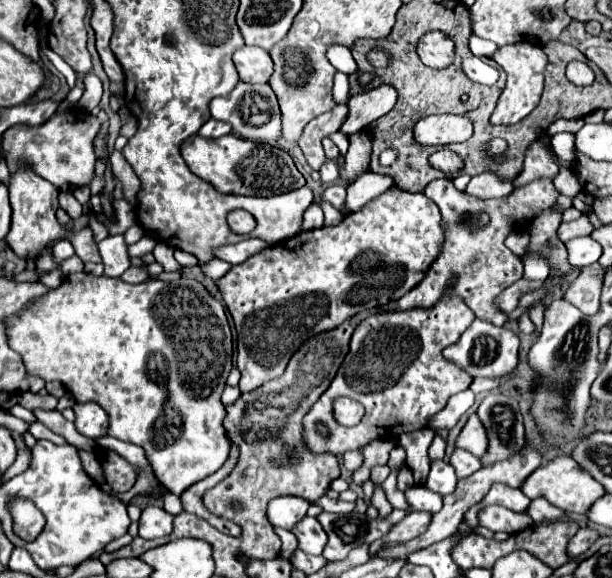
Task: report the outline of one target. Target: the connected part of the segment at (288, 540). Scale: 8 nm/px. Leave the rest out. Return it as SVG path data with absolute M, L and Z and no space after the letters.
M274 527L274 531L276 531L276 535L278 535L278 537L280 537L280 541L282 541L280 557L290 559L290 555L294 553L294 549L298 549L298 541L296 541L296 537L294 537L290 531L282 529L282 527Z

